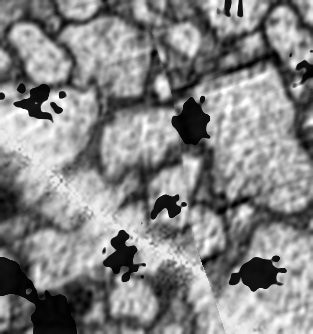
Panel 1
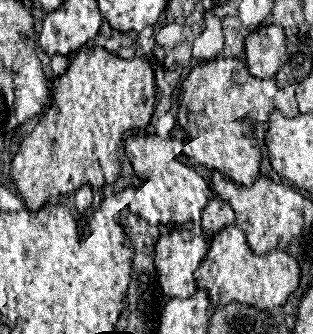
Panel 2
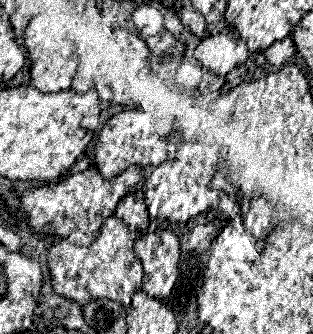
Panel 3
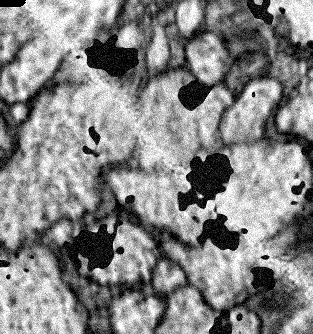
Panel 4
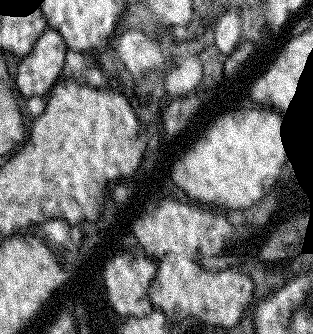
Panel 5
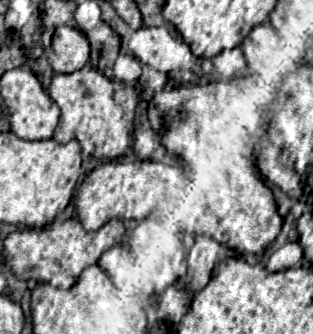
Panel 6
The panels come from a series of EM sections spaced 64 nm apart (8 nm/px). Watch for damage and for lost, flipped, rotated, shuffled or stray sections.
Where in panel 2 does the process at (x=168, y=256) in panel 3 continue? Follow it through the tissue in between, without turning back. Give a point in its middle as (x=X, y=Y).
(x=177, y=256)

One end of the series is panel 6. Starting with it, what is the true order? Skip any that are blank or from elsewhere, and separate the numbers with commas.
6, 3, 1, 5, 4, 2

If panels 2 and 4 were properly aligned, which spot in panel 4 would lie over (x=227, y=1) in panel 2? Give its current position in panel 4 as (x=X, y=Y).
(x=167, y=7)

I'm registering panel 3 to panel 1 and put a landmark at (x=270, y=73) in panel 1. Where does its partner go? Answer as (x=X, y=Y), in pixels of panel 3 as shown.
(x=296, y=79)

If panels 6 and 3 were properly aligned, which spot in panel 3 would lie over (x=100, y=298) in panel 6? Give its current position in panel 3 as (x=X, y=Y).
(x=118, y=253)

